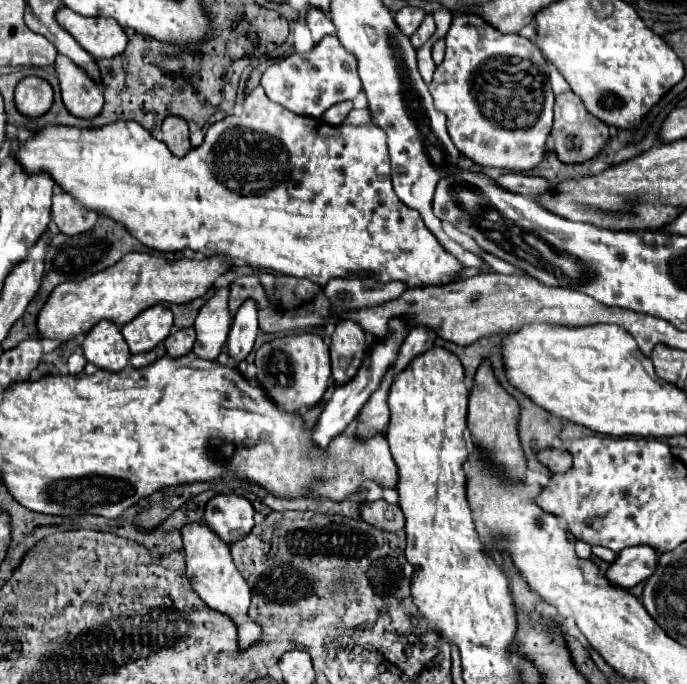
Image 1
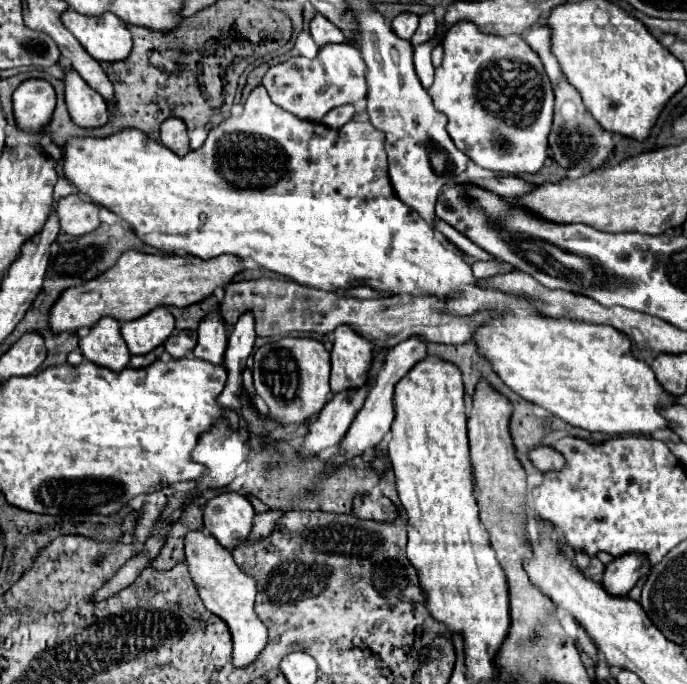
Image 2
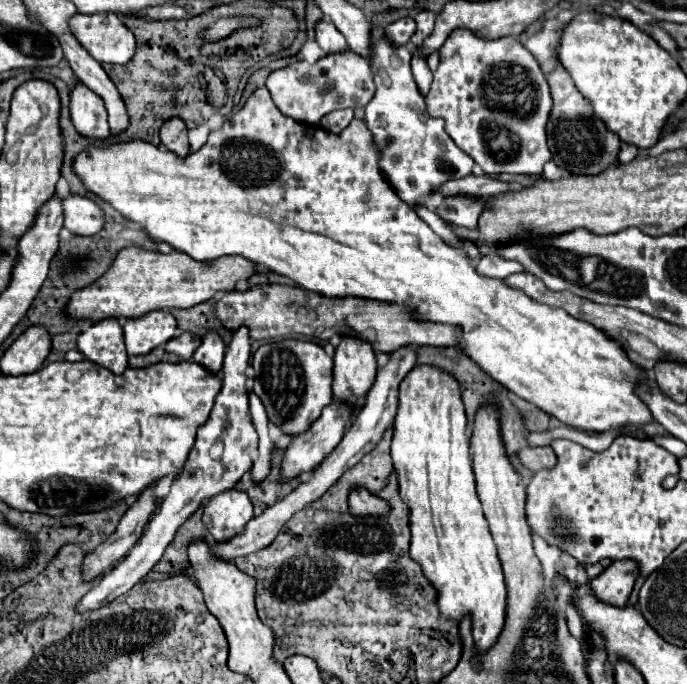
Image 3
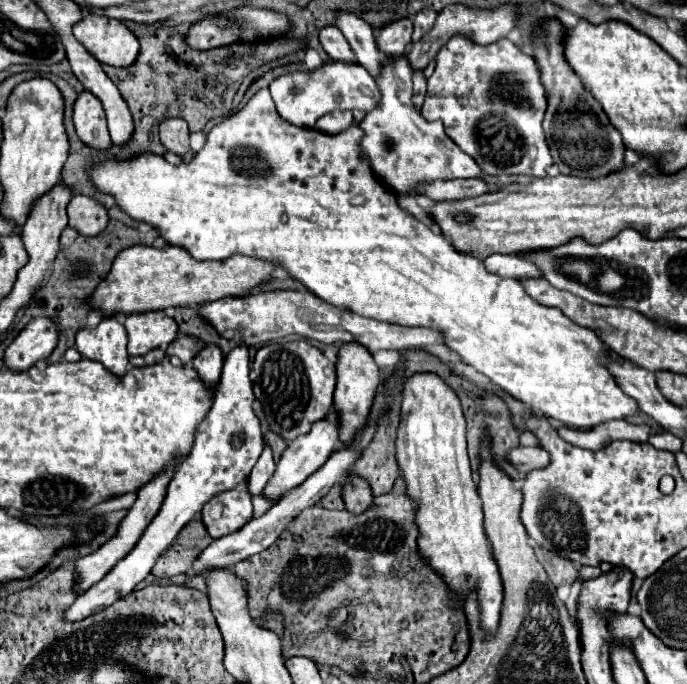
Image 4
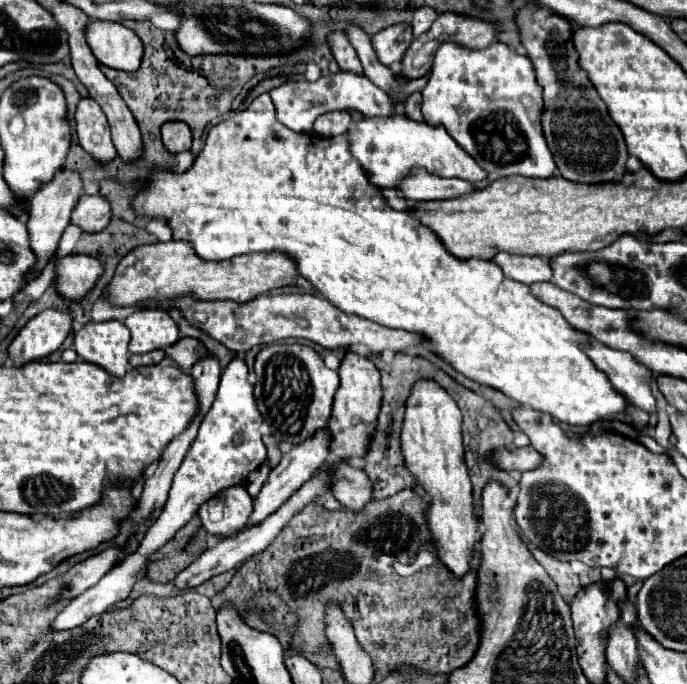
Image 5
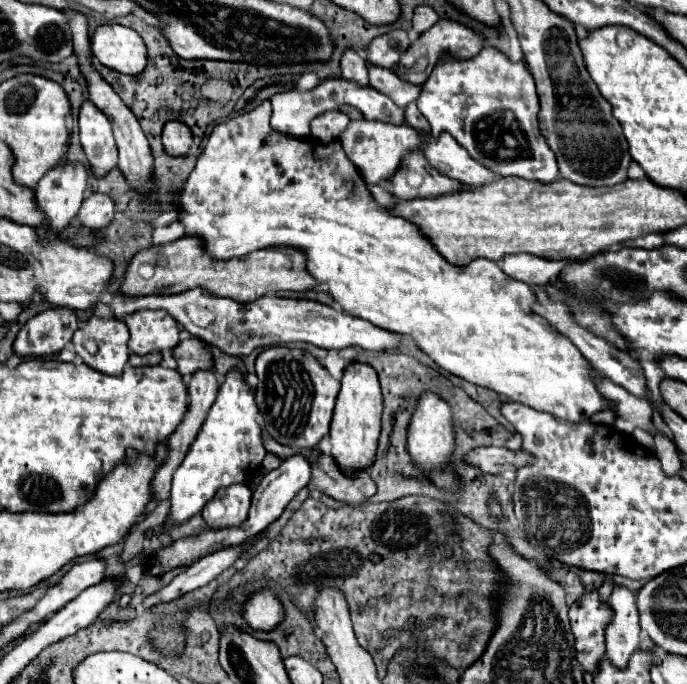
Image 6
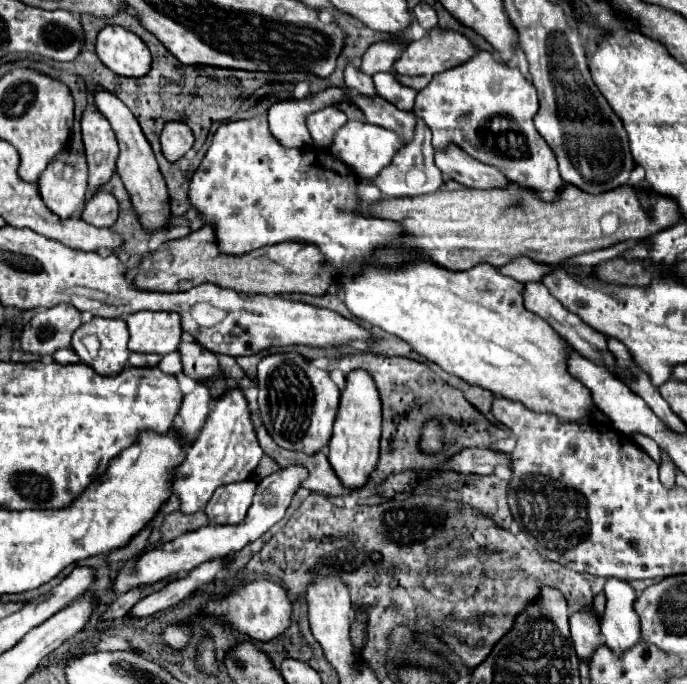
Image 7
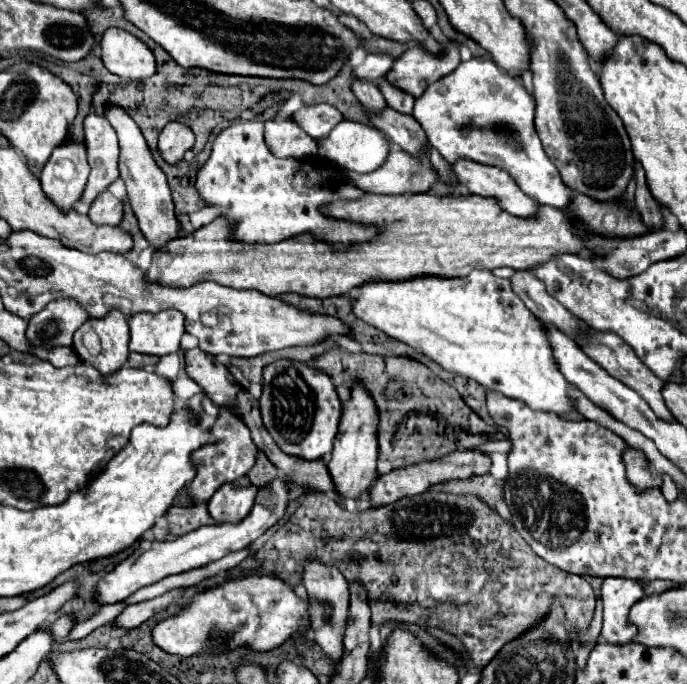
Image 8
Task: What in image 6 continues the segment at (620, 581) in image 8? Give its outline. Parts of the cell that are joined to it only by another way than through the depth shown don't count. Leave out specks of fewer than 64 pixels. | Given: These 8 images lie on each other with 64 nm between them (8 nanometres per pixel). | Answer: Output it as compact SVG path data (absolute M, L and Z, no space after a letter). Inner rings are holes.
M614 586L608 604L614 610L614 618L606 626L606 656L616 668L626 668L628 660L640 650L640 624L636 598L630 590Z

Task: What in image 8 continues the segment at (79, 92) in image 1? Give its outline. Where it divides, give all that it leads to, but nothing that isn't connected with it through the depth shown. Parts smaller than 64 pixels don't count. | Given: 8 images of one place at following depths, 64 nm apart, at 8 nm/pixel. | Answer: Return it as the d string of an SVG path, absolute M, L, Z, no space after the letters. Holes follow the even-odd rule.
M96 112L84 118L84 144L88 150L90 176L82 202L92 204L92 200L104 192L118 176L118 138L108 120Z

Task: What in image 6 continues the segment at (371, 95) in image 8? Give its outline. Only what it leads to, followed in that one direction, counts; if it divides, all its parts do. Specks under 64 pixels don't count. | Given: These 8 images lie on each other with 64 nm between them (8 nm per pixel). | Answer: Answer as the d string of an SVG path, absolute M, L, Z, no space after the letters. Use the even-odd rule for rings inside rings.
M346 48L342 52L340 58L340 68L342 68L342 76L350 78L362 86L368 84L368 70L364 66L364 60L360 58L360 54L354 48Z

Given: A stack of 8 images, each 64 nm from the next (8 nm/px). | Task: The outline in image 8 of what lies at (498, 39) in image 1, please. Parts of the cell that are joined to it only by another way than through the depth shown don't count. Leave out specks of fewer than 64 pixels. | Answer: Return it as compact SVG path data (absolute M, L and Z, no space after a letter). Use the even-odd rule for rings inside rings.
M472 58L468 62L462 62L454 72L448 76L436 80L430 84L420 98L416 98L412 116L420 122L424 128L430 144L448 160L454 162L458 158L468 158L480 164L498 166L510 172L510 176L520 184L522 192L528 192L536 202L548 204L554 208L564 208L572 196L572 188L568 188L558 174L558 168L548 160L542 140L538 138L534 130L534 96L526 92L520 78L510 76L508 72L500 70L494 60L484 58Z

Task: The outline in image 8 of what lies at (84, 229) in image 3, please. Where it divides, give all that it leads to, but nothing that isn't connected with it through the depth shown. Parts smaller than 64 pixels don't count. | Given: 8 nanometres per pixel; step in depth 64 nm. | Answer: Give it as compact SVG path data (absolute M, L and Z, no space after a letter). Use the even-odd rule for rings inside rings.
M108 190L102 192L92 204L90 204L90 212L88 212L88 218L102 226L116 226L120 220L122 220L122 200L114 198Z

